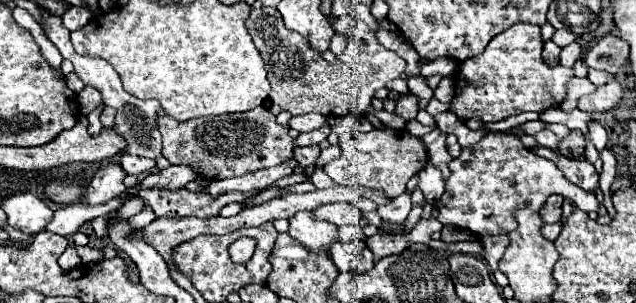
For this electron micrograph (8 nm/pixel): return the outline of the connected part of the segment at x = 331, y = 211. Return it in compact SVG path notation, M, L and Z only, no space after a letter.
M342 202L342 204L324 204L318 206L316 210L312 210L316 220L326 220L332 222L336 226L346 226L346 224L358 224L362 218L362 210L356 208L350 202Z

